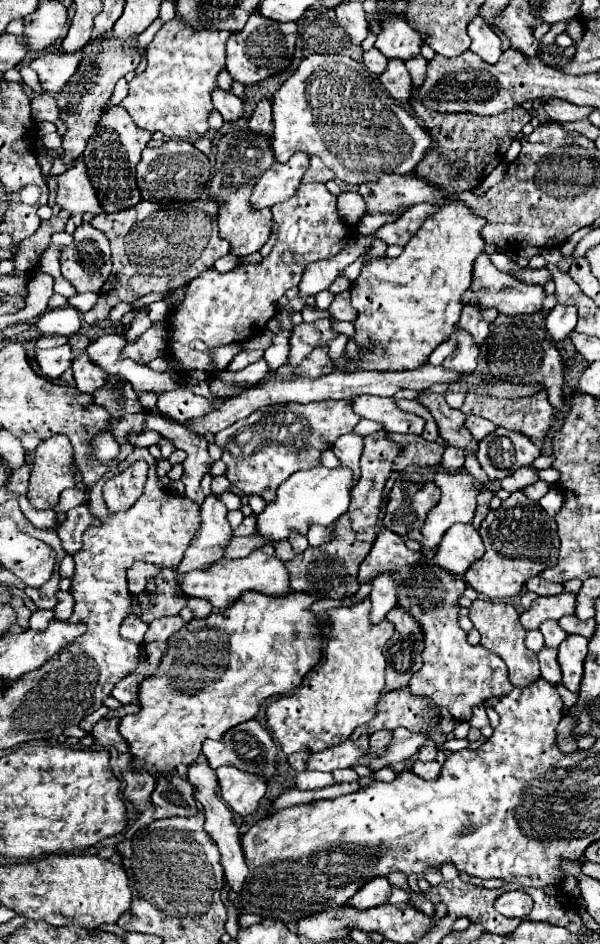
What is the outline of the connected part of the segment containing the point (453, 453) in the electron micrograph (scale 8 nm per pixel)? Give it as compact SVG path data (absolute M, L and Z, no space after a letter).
M450 446L444 452L444 460L438 466L428 466L428 468L432 472L438 472L438 470L454 470L454 468L462 468L462 466L464 466L464 452Z

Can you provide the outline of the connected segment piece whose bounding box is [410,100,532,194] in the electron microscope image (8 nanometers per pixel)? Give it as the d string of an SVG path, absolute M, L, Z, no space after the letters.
M416 100L410 102L416 114L424 120L426 130L436 140L436 152L428 152L428 156L414 170L416 176L424 176L426 180L442 186L448 194L458 194L464 190L474 190L482 184L482 180L504 160L512 140L522 128L530 122L530 114L520 106L512 108L512 112L502 112L496 116L476 116L476 114L438 114L434 110L424 108Z

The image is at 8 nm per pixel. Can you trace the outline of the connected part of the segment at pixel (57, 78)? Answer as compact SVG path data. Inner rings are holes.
M40 52L32 62L32 70L36 70L40 78L40 86L56 94L64 88L64 84L70 80L70 76L76 72L76 66L80 64L80 52Z

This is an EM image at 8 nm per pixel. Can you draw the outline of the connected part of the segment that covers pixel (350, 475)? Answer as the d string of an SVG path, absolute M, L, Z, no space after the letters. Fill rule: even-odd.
M342 462L336 468L326 468L326 466L316 466L310 470L302 470L292 474L280 488L276 502L268 504L262 514L258 514L258 532L266 538L268 542L274 544L282 538L288 538L290 530L298 530L306 534L308 526L320 524L320 526L330 526L338 516L342 516L348 510L350 504L350 492L354 488L354 472L352 468L344 466Z

